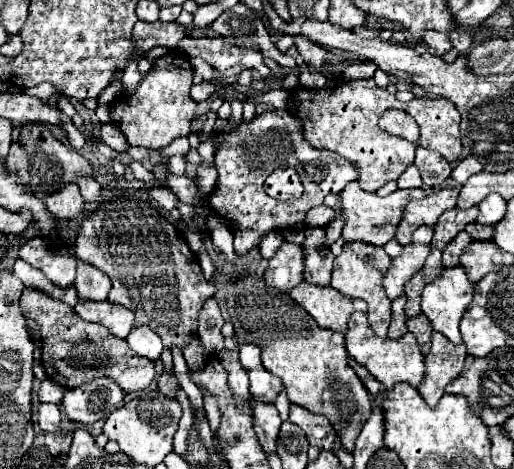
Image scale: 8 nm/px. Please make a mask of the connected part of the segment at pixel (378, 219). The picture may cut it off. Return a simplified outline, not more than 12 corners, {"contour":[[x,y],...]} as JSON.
{"contour":[[358,182],[340,192],[342,238],[384,246],[422,188],[390,196]]}

